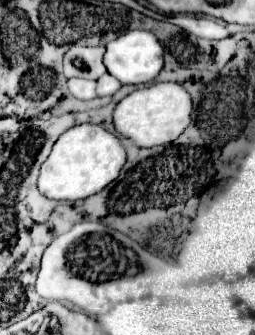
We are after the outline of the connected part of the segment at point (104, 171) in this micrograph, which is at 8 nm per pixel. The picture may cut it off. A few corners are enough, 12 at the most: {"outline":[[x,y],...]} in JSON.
{"outline":[[96,124],[66,130],[38,188],[84,200],[126,164],[120,140]]}

